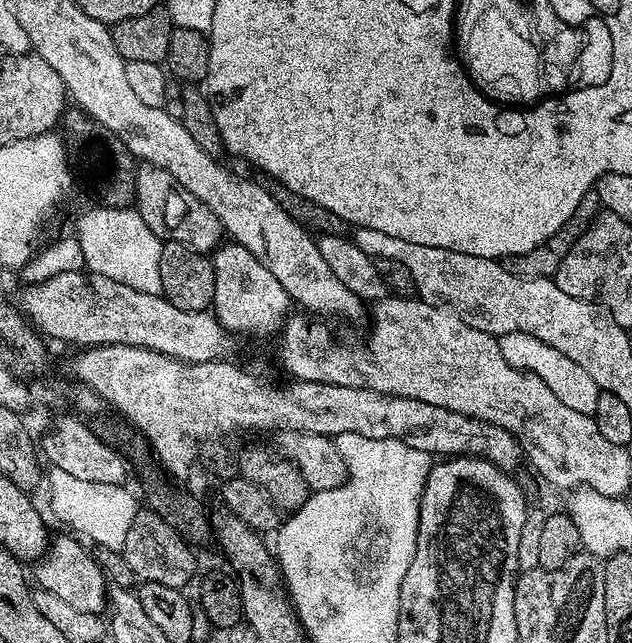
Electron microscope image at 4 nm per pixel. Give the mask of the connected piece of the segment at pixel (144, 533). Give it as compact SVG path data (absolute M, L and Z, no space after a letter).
M141 507L134 522L130 522L122 555L125 566L137 576L137 581L145 584L162 582L162 586L174 586L184 590L196 572L196 556L188 547L189 541L182 538L181 533L159 511L152 509L151 512L150 509Z

